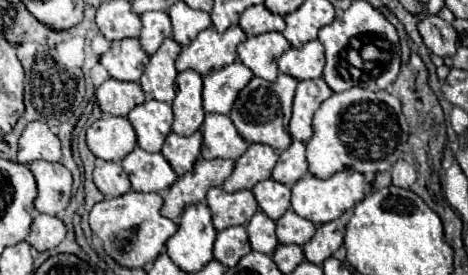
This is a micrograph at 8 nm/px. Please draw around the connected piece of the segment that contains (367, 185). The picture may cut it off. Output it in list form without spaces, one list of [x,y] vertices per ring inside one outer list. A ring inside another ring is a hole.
[[[352,168],[340,170],[340,172],[332,174],[330,178],[316,178],[312,174],[306,174],[302,180],[298,180],[292,186],[292,210],[298,216],[302,216],[302,218],[314,222],[316,226],[320,226],[320,224],[326,224],[326,222],[340,218],[346,210],[354,208],[370,192],[372,192],[370,178],[362,172],[352,170]]]

